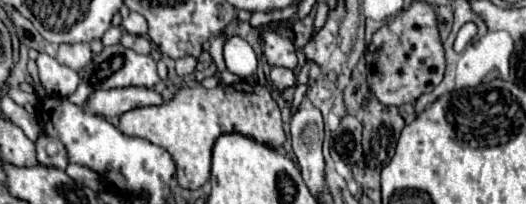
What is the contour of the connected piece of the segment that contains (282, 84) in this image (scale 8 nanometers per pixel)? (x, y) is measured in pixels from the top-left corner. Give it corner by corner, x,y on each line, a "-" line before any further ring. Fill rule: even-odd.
272,68
270,78
272,78
272,84
274,84
280,92
284,92
286,88
290,88
290,86
296,84
294,72
292,72
290,68

